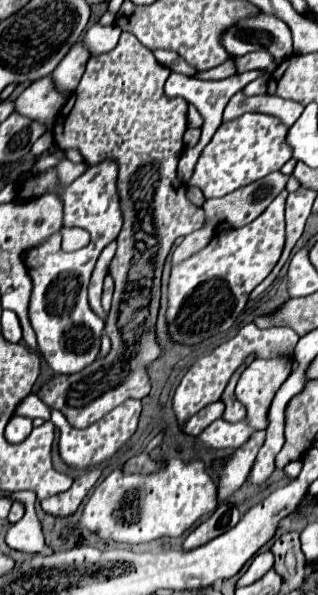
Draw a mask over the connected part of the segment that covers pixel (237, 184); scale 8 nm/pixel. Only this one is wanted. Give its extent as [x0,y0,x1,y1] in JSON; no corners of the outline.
[186,113,292,199]

